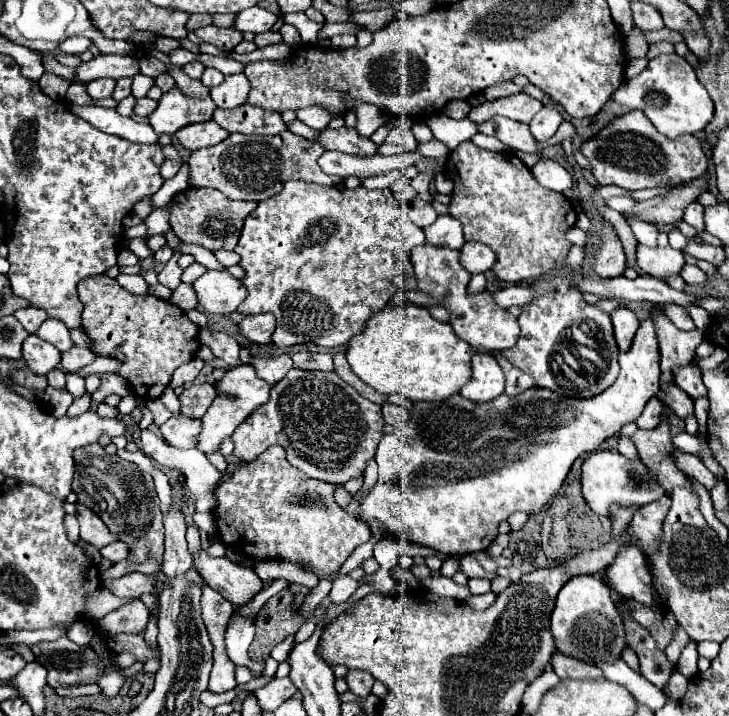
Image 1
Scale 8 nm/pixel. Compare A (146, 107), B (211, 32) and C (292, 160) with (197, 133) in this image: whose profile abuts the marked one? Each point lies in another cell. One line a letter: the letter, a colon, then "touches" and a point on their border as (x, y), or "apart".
A: apart
B: apart
C: touches (212, 144)

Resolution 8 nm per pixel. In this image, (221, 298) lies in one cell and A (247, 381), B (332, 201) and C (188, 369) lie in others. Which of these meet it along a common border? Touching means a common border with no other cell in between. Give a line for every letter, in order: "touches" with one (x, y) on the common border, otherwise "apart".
A: apart
B: touches (246, 296)
C: apart

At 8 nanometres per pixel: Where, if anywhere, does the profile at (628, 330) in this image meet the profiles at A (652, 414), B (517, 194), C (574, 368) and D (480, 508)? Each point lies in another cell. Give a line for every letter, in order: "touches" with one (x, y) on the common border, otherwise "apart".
A: apart
B: apart
C: touches (613, 332)
D: touches (632, 340)

